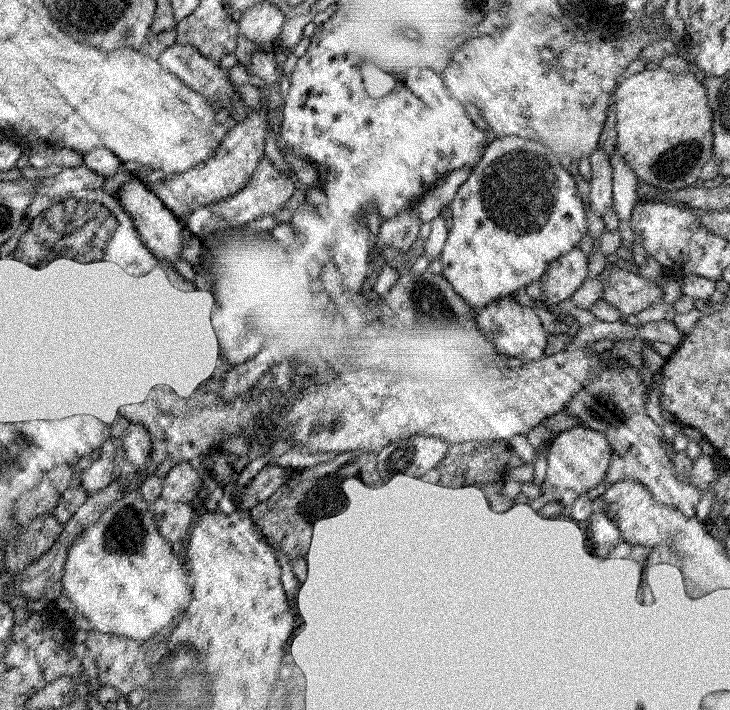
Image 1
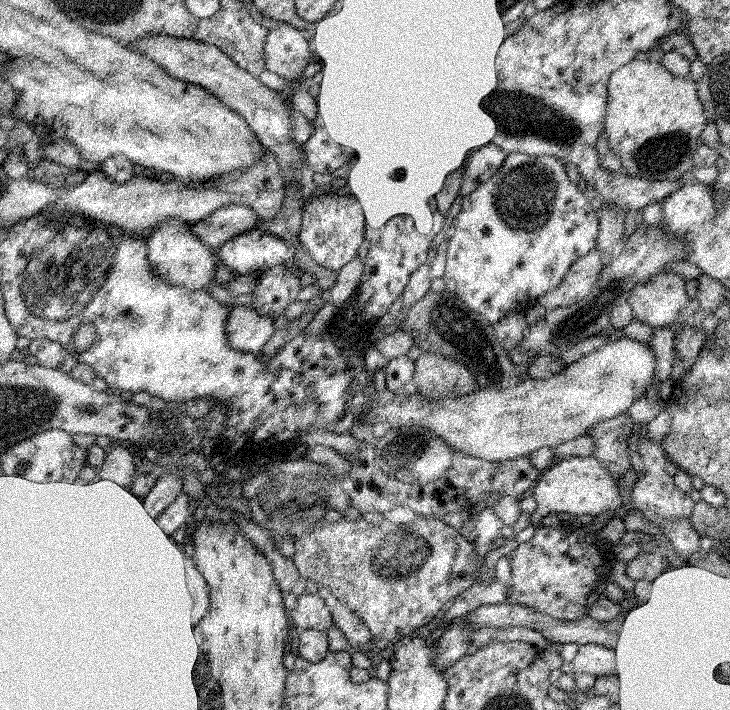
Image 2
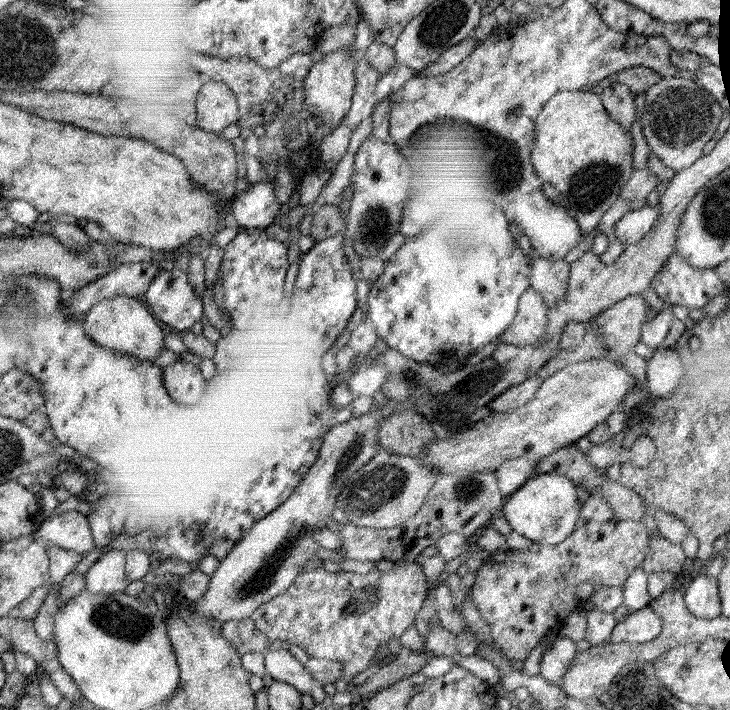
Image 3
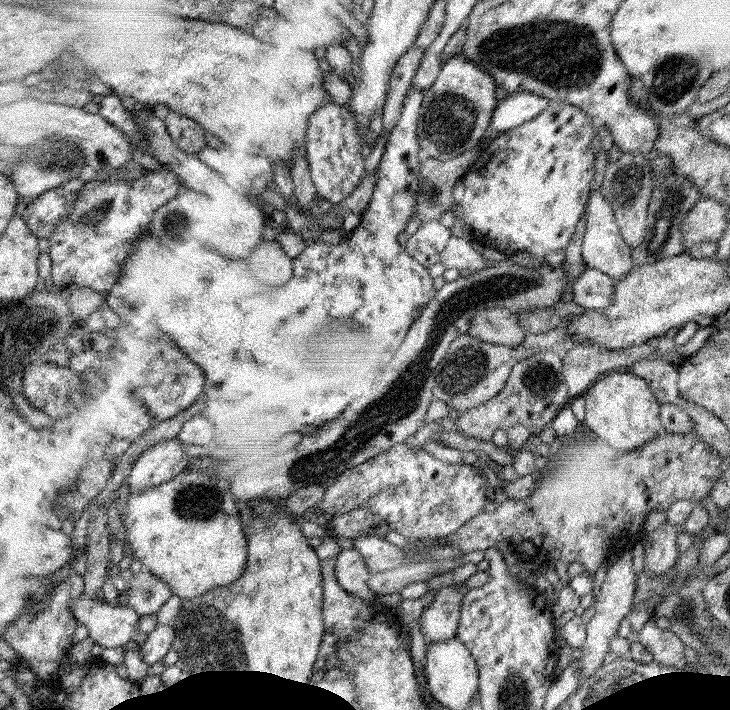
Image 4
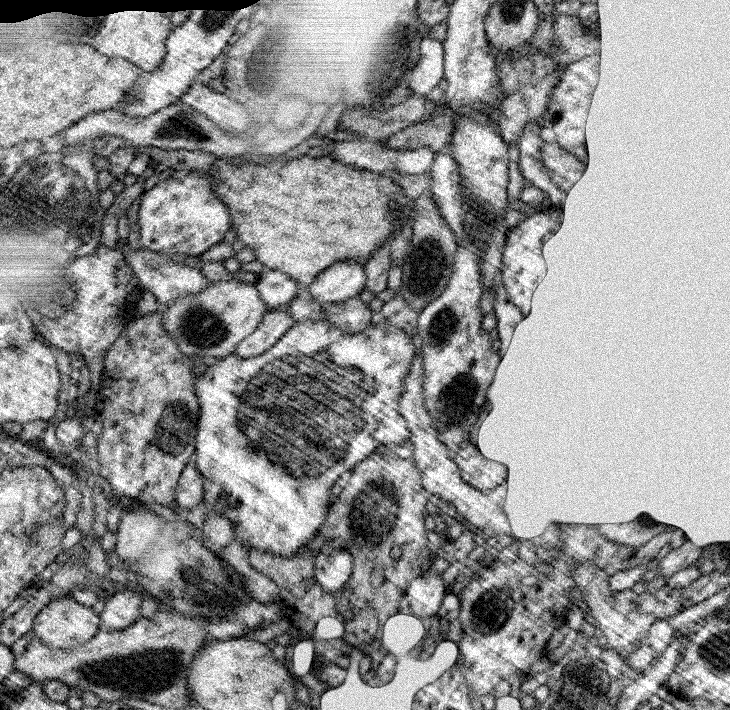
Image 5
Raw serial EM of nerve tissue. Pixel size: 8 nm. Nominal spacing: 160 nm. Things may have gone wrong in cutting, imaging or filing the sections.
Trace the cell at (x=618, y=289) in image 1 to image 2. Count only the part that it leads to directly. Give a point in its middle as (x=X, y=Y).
(x=664, y=297)

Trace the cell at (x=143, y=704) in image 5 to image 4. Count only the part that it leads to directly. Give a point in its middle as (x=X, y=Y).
(x=112, y=625)

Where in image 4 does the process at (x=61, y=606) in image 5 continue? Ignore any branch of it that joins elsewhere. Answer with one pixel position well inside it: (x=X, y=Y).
(x=35, y=550)

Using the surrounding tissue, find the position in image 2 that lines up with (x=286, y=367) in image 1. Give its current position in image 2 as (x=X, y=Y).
(x=282, y=357)

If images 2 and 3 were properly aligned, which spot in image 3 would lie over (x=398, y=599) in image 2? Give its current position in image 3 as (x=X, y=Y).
(x=358, y=643)

